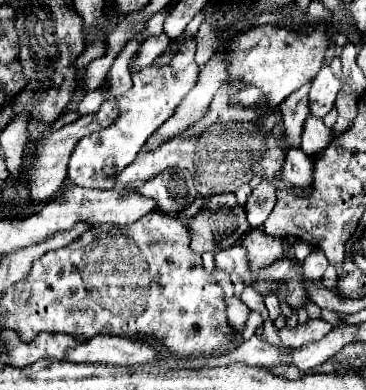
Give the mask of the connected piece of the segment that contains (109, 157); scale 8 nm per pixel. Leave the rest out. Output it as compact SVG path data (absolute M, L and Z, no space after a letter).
M190 39L182 45L182 49L172 57L172 63L166 67L160 67L158 63L152 63L150 67L144 67L142 71L132 75L132 89L126 93L112 93L106 91L106 99L116 99L120 105L120 117L114 125L108 129L102 129L86 139L82 139L68 165L68 179L78 187L90 187L90 189L114 189L116 181L114 177L128 167L136 155L146 145L146 139L166 121L170 115L174 115L174 109L182 101L182 95L194 87L198 81L198 65L194 61L196 53L196 41Z

